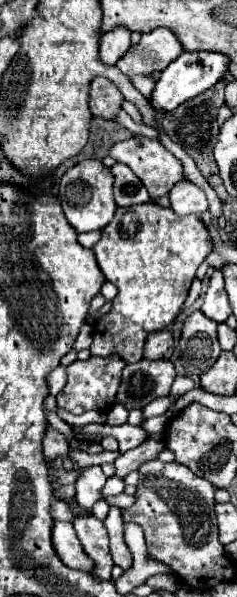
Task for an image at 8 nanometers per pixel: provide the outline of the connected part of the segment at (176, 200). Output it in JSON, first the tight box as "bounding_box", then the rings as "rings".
{"bounding_box":[170,180,208,216],"rings":[[[182,180],[178,182],[170,194],[170,208],[178,214],[178,216],[186,216],[186,214],[202,214],[208,210],[208,200],[204,190],[200,190],[196,184],[192,184],[190,180]]]}

